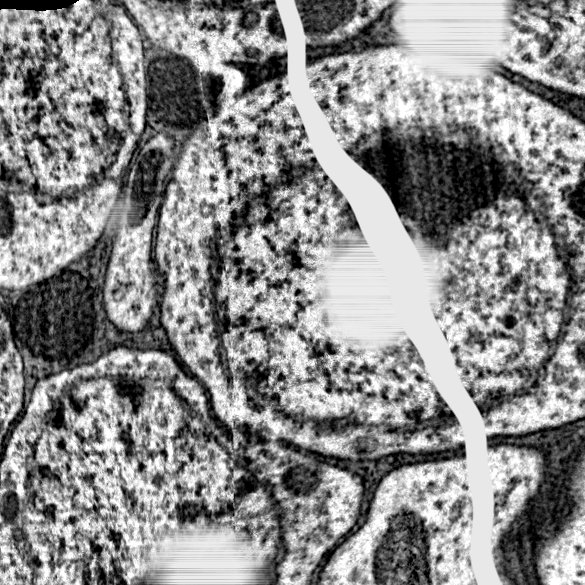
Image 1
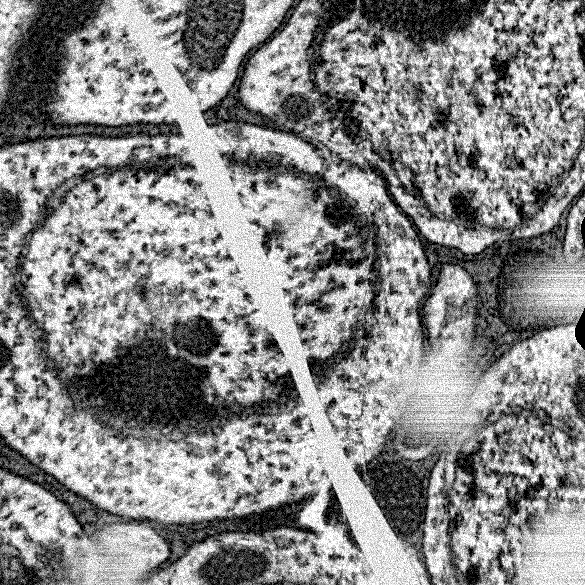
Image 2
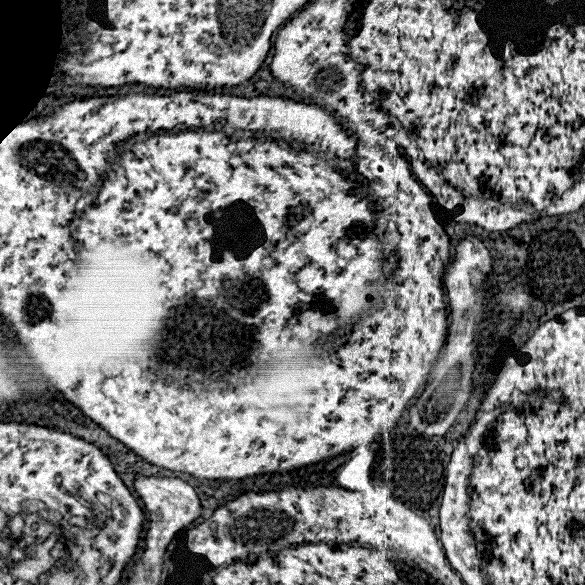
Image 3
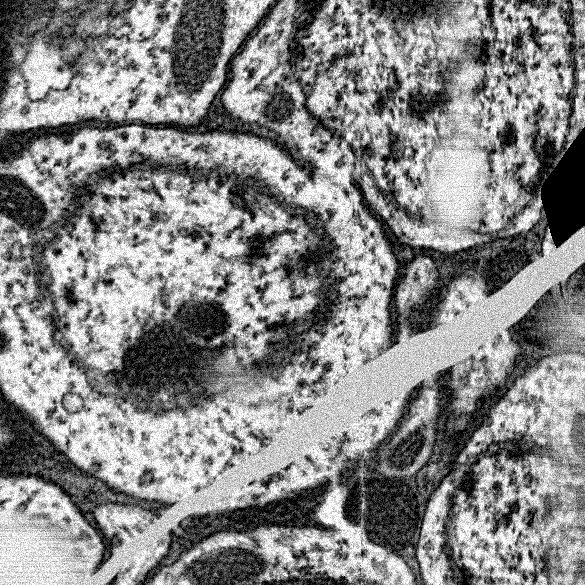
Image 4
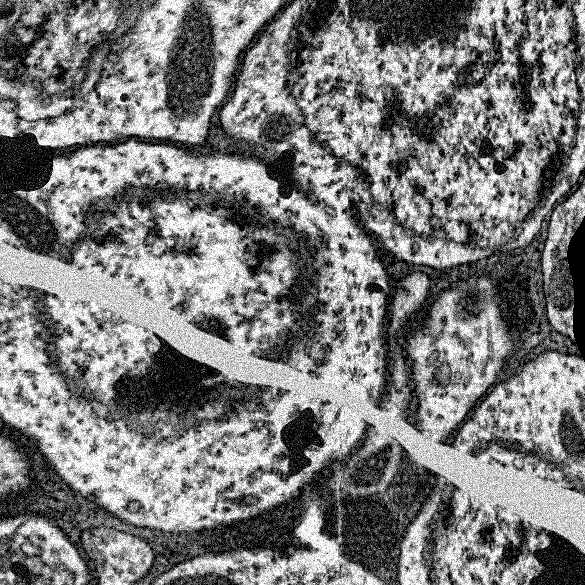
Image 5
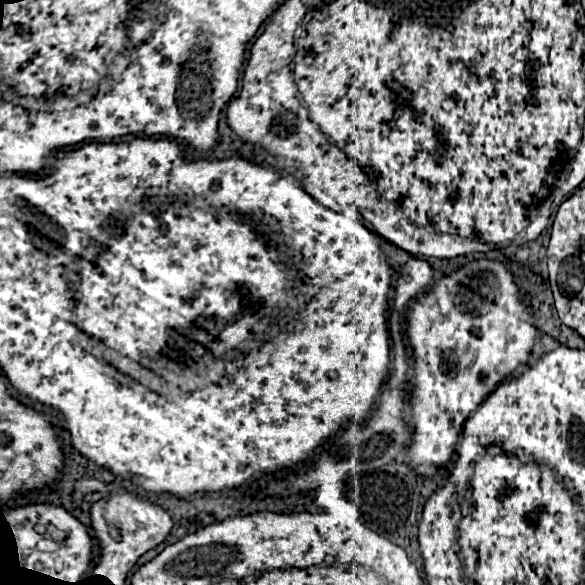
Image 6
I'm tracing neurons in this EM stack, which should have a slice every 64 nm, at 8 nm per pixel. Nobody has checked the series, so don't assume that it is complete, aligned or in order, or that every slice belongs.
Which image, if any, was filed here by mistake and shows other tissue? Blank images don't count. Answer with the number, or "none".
none

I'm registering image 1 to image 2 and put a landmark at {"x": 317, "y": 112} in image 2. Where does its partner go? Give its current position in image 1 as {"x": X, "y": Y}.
{"x": 280, "y": 475}

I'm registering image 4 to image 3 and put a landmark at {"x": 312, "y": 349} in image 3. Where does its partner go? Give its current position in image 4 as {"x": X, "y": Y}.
{"x": 268, "y": 371}

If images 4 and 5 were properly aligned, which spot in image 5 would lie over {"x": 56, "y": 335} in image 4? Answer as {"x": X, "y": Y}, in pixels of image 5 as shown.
{"x": 47, "y": 367}

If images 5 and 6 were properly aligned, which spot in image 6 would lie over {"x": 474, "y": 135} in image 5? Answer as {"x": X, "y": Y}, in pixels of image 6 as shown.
{"x": 481, "y": 131}

